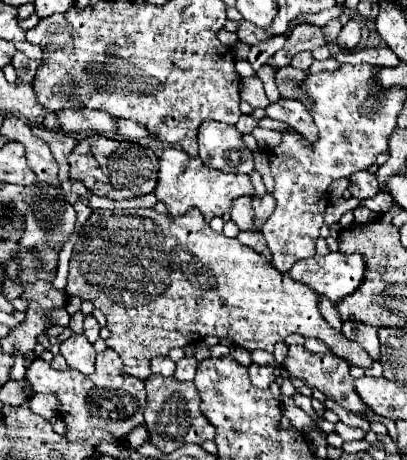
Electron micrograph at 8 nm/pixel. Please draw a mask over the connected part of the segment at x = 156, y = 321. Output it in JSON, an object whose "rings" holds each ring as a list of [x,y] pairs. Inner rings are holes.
{"rings":[[[154,208],[92,210],[72,250],[66,294],[88,300],[94,308],[104,312],[110,330],[106,344],[118,352],[126,372],[142,380],[150,376],[152,358],[168,356],[174,346],[184,348],[200,342],[204,336],[230,340],[248,352],[256,348],[272,352],[278,340],[284,340],[290,334],[302,334],[304,338],[312,336],[326,342],[336,356],[346,358],[352,366],[366,368],[372,364],[364,348],[346,340],[322,318],[316,306],[318,294],[314,290],[298,284],[288,274],[278,272],[250,246],[244,246],[222,232],[214,232],[204,222],[198,208],[190,208],[186,214],[176,218],[160,214]]]}

